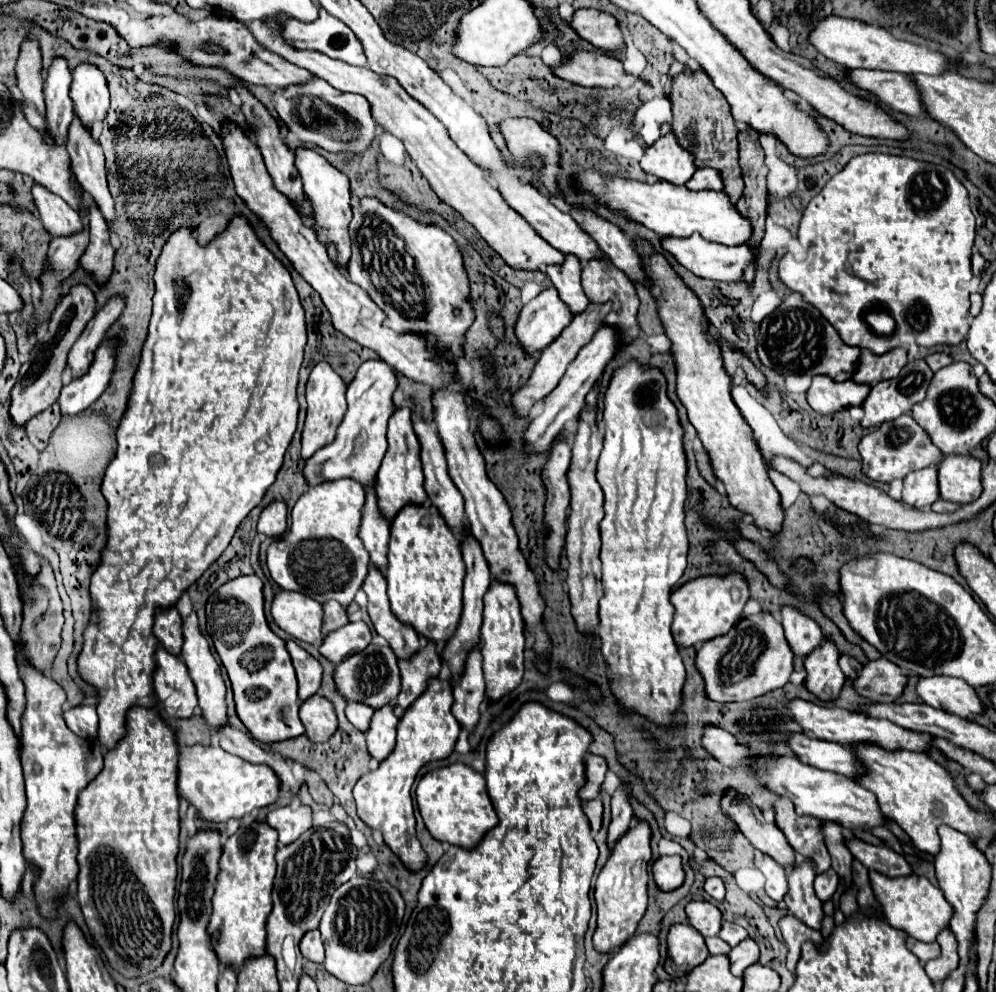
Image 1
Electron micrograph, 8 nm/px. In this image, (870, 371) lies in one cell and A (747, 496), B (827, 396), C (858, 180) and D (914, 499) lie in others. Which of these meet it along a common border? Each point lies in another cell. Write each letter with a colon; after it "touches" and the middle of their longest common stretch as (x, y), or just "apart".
A: apart
B: touches (860, 383)
C: touches (882, 354)
D: apart

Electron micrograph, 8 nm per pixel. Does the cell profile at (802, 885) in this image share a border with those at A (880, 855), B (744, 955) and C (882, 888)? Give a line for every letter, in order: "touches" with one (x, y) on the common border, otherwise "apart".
A: apart
B: apart
C: apart

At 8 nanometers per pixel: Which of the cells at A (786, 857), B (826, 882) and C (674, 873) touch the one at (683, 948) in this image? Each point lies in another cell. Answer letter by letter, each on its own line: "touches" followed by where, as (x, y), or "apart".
A: apart
B: apart
C: apart

